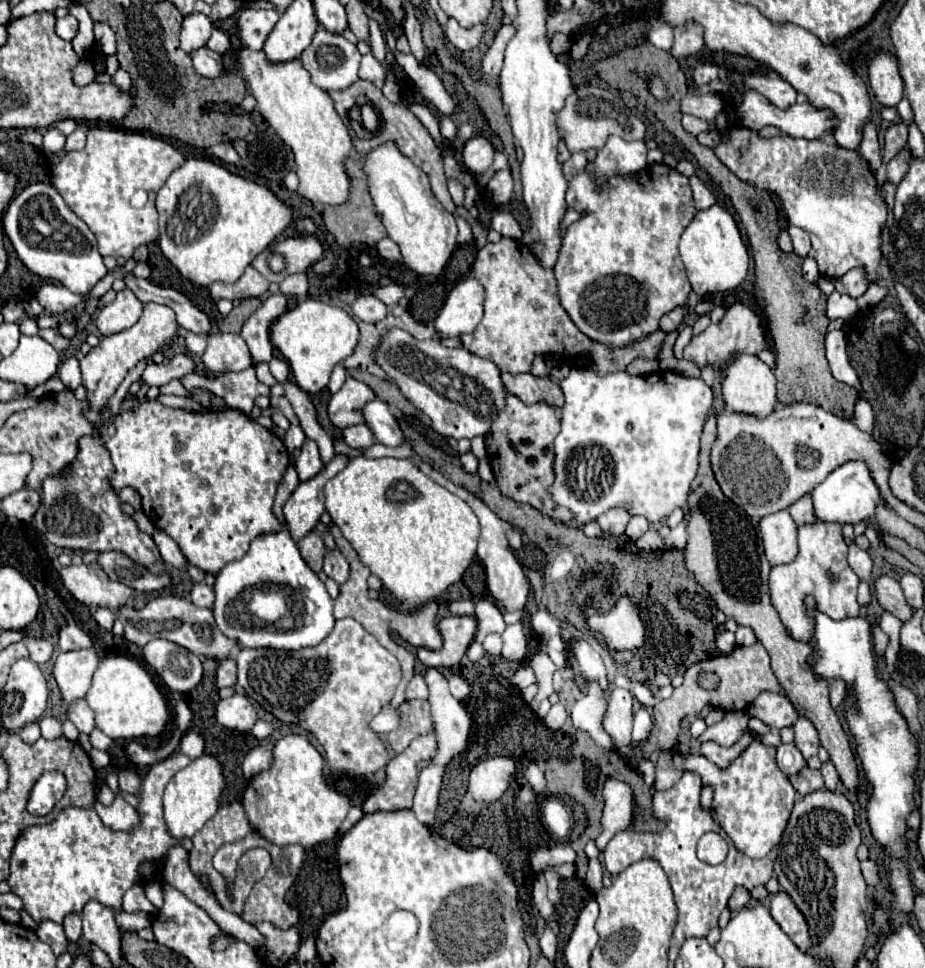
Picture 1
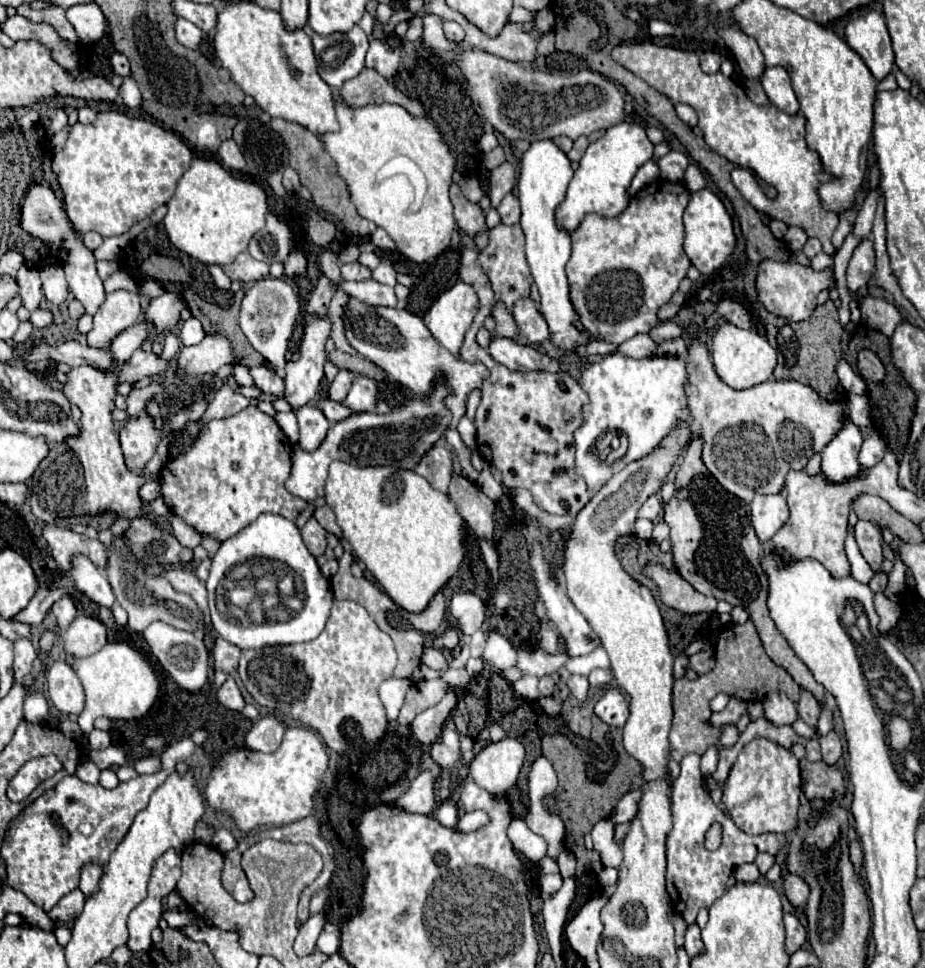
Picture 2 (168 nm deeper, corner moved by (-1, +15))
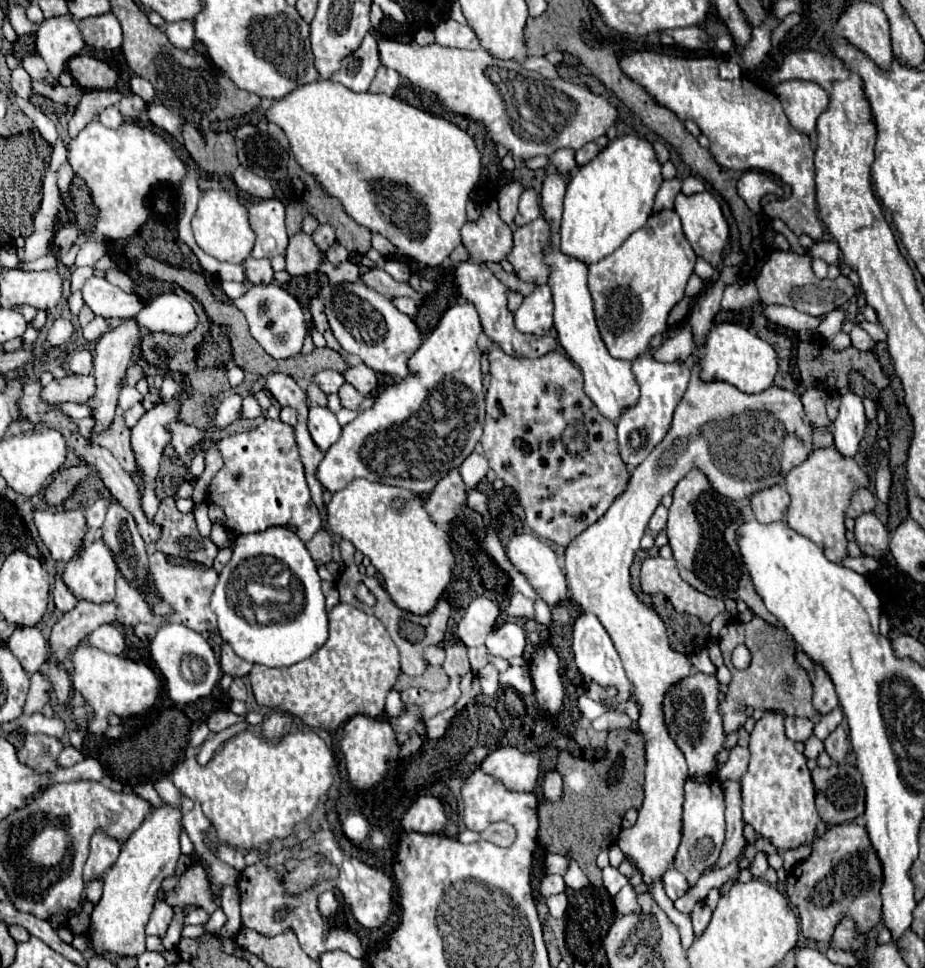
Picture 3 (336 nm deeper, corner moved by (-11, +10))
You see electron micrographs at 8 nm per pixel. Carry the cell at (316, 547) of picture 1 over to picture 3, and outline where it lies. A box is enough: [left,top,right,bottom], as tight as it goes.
[306,529,332,565]

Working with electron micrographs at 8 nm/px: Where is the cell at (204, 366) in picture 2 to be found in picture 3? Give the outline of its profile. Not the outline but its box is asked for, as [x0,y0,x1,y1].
[132,393,186,521]

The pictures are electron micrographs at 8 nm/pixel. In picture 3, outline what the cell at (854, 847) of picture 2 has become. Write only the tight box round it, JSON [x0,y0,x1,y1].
[786,823,882,941]

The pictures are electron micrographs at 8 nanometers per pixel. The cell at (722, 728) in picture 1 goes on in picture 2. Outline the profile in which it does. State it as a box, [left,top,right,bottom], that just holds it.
[720,724,738,748]

